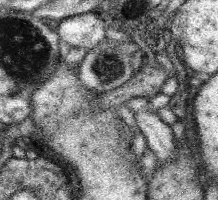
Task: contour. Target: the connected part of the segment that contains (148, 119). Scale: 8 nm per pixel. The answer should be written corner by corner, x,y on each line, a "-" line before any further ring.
158,94
148,97
136,97
127,102
127,107
134,112
140,132
145,136
147,146
154,151
160,164
166,164
177,155
177,146
172,128
157,114
157,109
169,104
170,96

